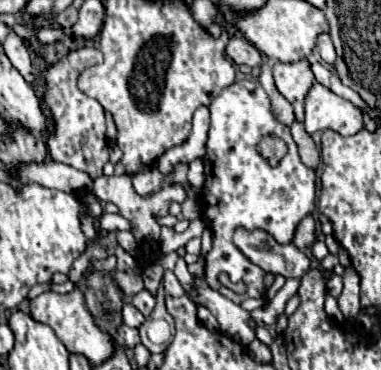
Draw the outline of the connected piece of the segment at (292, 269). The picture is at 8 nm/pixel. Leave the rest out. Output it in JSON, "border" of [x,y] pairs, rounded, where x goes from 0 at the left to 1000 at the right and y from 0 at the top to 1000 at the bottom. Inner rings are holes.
{"border":[[[625,616],[614,627],[614,659],[698,735],[787,757],[814,730],[808,692],[798,692],[772,659],[730,659],[693,622],[651,627]]]}

